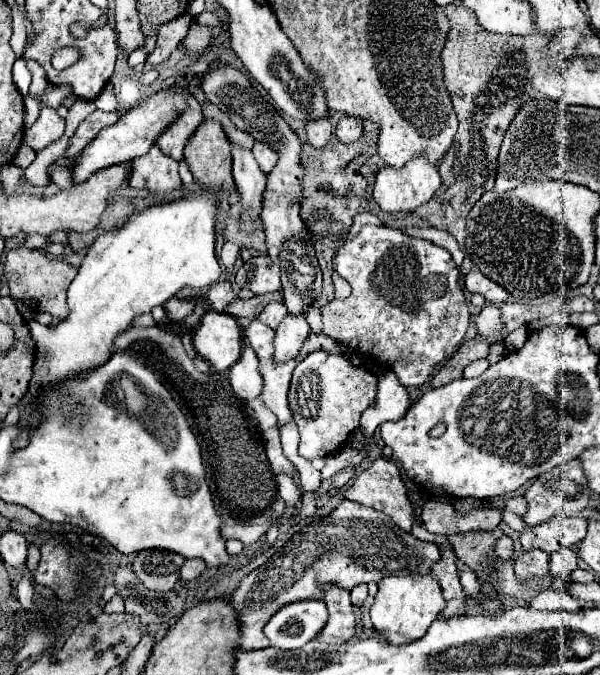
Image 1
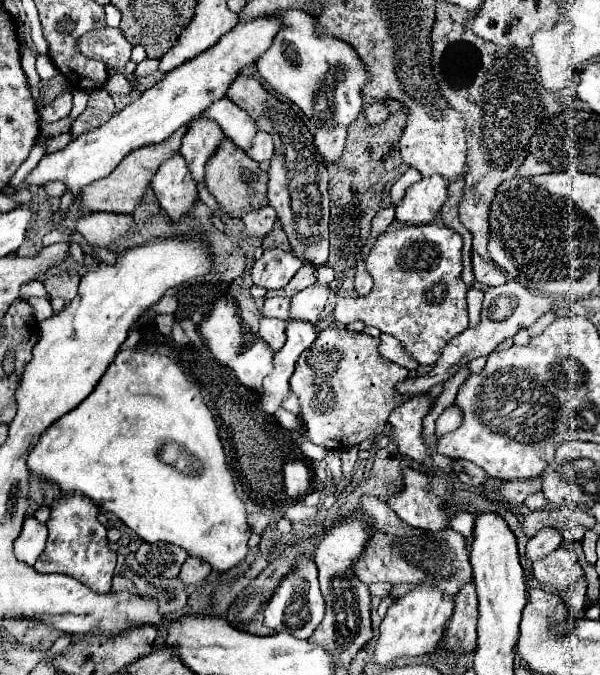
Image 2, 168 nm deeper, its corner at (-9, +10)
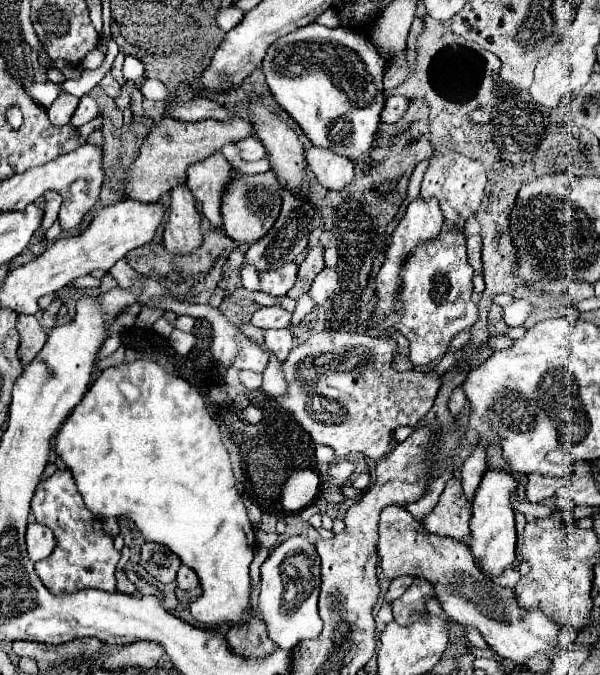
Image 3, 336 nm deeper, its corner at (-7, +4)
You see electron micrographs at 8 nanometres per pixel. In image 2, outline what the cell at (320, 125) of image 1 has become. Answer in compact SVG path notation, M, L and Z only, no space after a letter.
M334 126L332 130L324 130L318 128L314 132L314 144L318 148L318 152L322 154L324 162L338 162L344 154L344 146L346 146L346 128L344 126Z

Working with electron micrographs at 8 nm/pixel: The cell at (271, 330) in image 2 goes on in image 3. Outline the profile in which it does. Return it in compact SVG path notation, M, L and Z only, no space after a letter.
M270 328L264 332L264 344L270 352L274 352L278 360L284 360L288 352L294 348L294 336L288 328L282 328L282 330Z

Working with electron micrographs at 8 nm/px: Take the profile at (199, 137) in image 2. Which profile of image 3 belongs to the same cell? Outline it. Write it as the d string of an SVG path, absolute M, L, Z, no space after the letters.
M214 152L210 158L196 162L188 168L188 188L194 198L200 202L206 220L212 226L220 226L220 196L226 184L236 176L236 170L228 164L228 160Z

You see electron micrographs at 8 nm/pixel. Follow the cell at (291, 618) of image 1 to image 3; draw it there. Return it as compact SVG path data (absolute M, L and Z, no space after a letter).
M290 536L280 546L274 548L270 558L262 564L262 586L258 610L262 610L262 620L266 624L268 636L280 646L292 650L302 640L316 638L322 632L322 618L318 616L318 592L320 592L320 558L314 544L302 536Z

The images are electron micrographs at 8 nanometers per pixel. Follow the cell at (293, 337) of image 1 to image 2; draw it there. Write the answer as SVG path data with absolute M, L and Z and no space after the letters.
M312 284L304 290L300 290L292 298L290 318L292 320L308 320L310 324L318 322L318 314L322 312L326 300L330 294L330 284Z

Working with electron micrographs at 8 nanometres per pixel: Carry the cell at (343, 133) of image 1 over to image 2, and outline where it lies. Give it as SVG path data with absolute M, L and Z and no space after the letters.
M372 102L370 106L364 108L364 114L366 114L370 124L380 124L380 122L388 120L390 110L388 110L388 106L384 102Z

